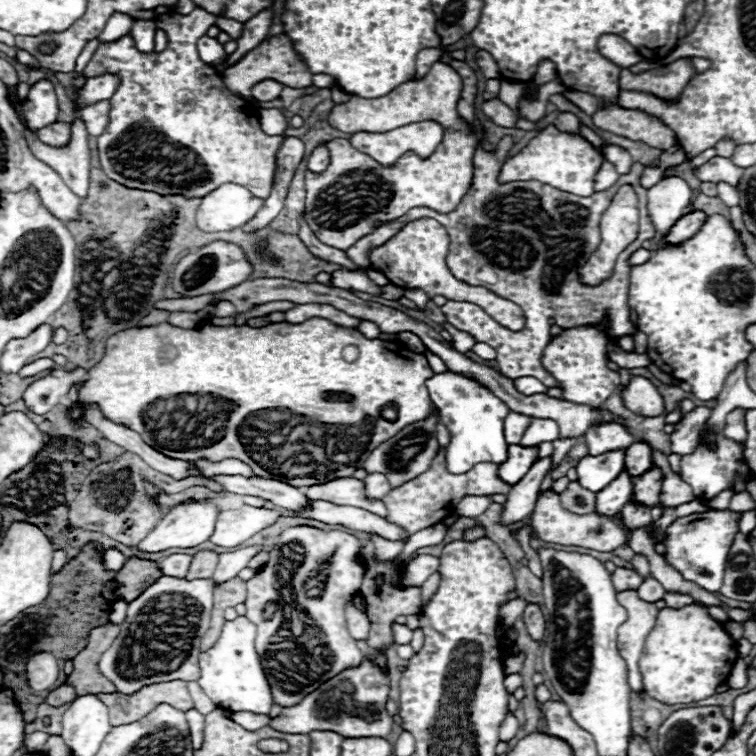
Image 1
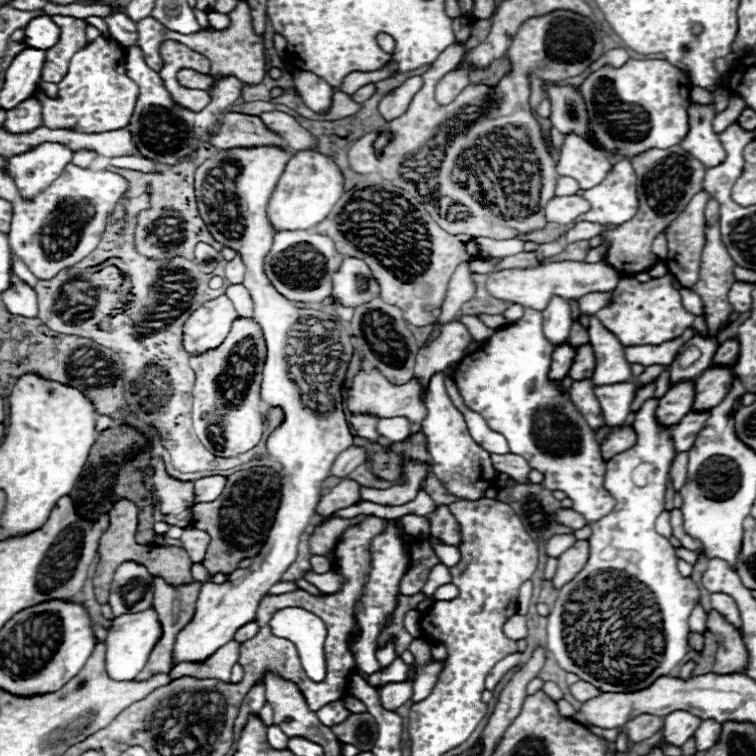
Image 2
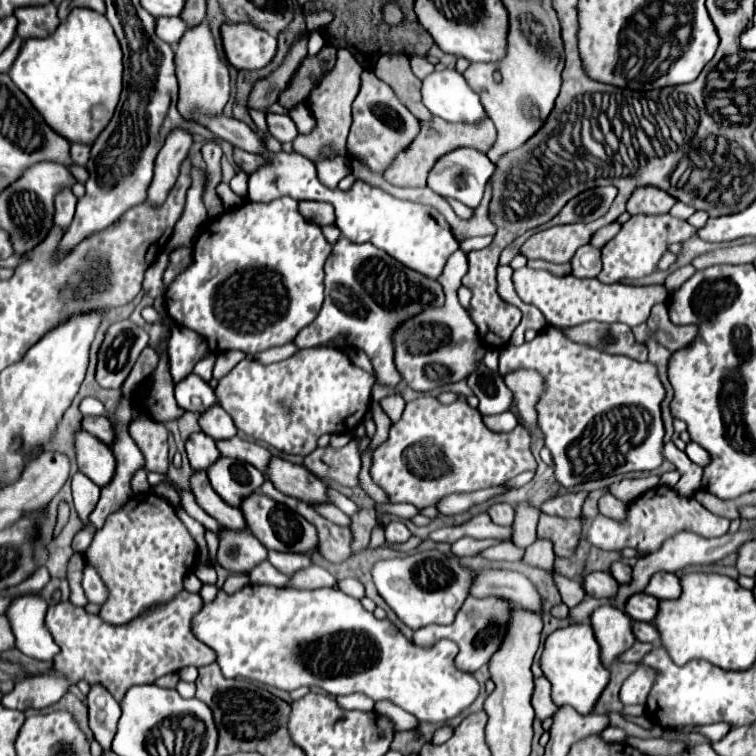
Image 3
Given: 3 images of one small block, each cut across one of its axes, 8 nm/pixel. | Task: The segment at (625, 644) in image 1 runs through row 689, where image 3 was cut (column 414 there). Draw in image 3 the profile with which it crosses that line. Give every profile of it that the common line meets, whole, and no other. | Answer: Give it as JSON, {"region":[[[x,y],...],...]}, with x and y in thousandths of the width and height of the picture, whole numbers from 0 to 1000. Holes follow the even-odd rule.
{"region":[[[619,788],[614,802],[603,812],[603,820],[595,828],[561,828],[561,831],[553,831],[545,841],[545,849],[553,852],[553,854],[569,854],[582,844],[593,844],[593,847],[603,849],[606,857],[608,857],[608,862],[603,868],[603,881],[616,886],[616,889],[630,889],[630,886],[635,886],[638,881],[646,878],[651,865],[659,862],[661,852],[667,849],[680,804],[683,802],[680,802],[677,794],[667,794],[667,791],[659,791],[659,788],[646,788],[646,791]]]}

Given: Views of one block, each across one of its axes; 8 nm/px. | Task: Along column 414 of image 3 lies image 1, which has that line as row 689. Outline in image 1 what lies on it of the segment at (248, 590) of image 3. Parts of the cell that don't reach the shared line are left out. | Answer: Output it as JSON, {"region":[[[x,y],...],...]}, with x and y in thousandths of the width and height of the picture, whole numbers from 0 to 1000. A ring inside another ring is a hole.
{"region":[[[910,799],[902,804],[876,804],[865,831],[854,841],[854,854],[847,870],[847,889],[852,902],[852,915],[878,931],[905,931],[905,929],[923,929],[947,918],[947,910],[955,907],[966,892],[968,878],[976,873],[976,852],[968,841],[958,833],[952,823],[947,823],[934,802]]]}

